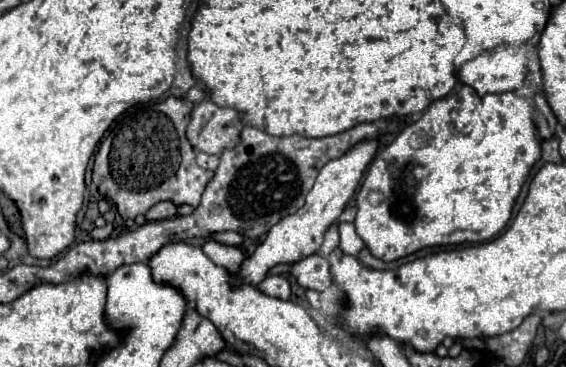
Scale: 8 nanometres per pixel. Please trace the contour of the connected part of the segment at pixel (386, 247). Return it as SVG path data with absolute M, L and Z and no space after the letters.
M456 84L452 94L428 106L422 118L404 128L398 138L376 154L356 193L356 232L368 250L392 262L428 246L486 242L512 218L514 202L530 168L540 160L532 102L514 92L480 98L470 86Z

